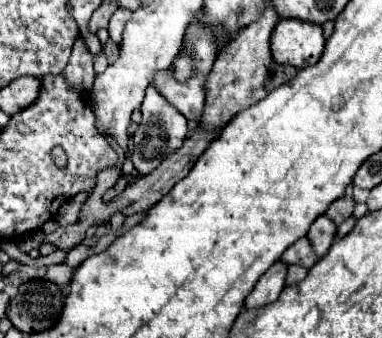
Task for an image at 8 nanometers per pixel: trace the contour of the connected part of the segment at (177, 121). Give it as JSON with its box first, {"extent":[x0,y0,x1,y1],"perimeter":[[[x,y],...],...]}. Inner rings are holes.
{"extent":[131,85,187,175],"perimeter":[[[155,85],[147,87],[147,95],[141,105],[141,113],[143,113],[143,121],[139,123],[137,131],[133,133],[131,161],[141,175],[147,175],[147,173],[155,171],[159,167],[159,163],[165,157],[169,157],[169,153],[177,151],[183,145],[183,141],[187,137],[187,119],[177,109],[173,109],[173,105],[169,101],[165,101],[165,97],[159,93],[159,89]]]}

